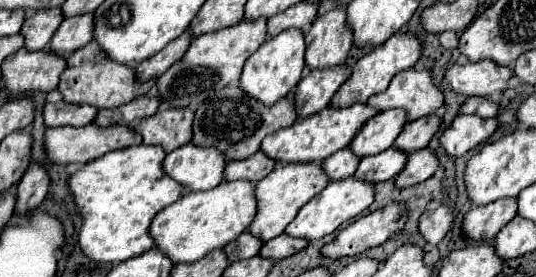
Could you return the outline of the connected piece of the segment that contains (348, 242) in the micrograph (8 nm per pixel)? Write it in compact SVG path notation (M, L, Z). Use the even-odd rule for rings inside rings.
M387 205L385 209L373 211L355 223L347 225L339 231L339 235L321 249L323 257L339 259L339 257L355 257L385 243L389 237L397 235L405 223L403 205Z

